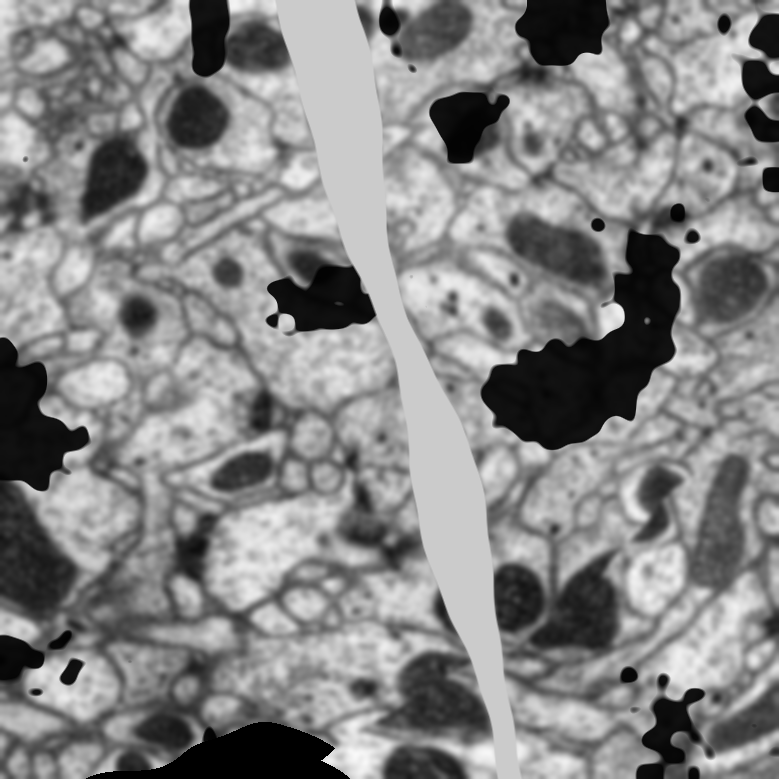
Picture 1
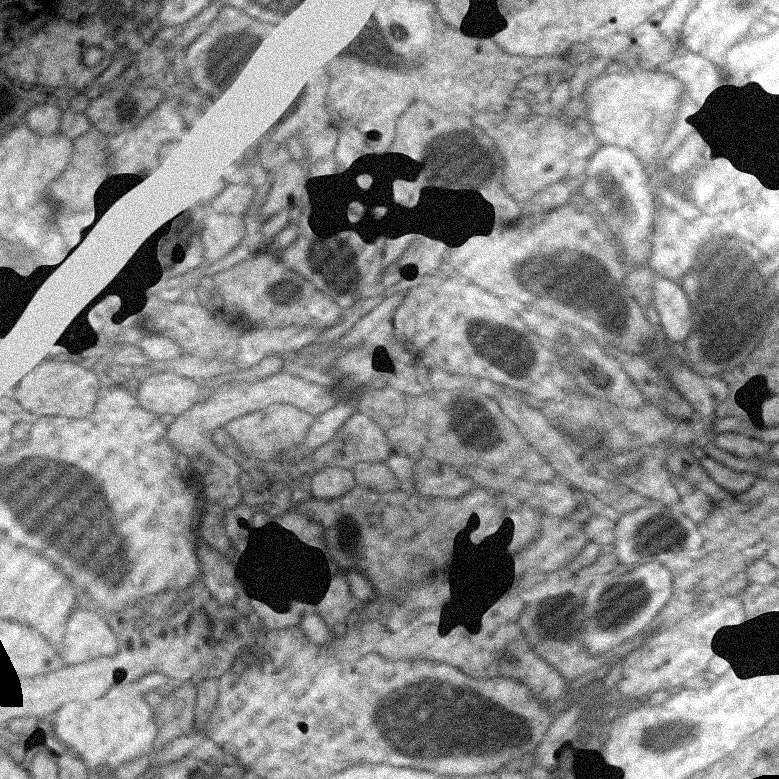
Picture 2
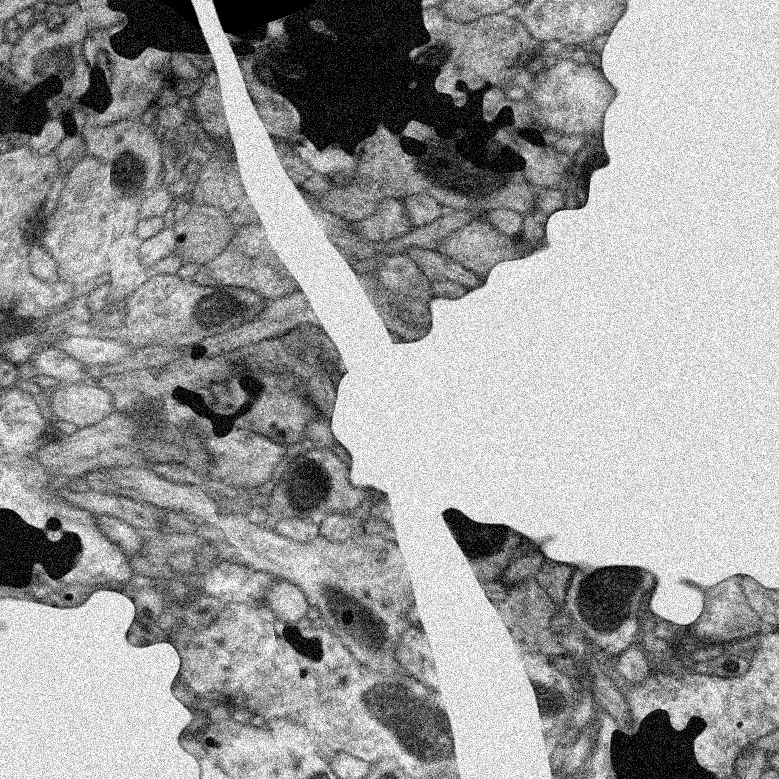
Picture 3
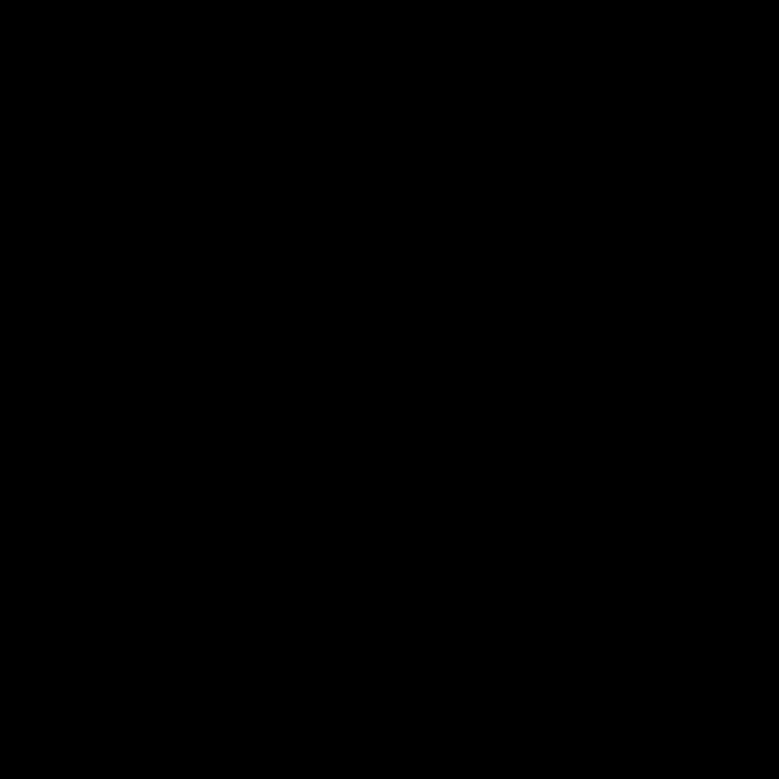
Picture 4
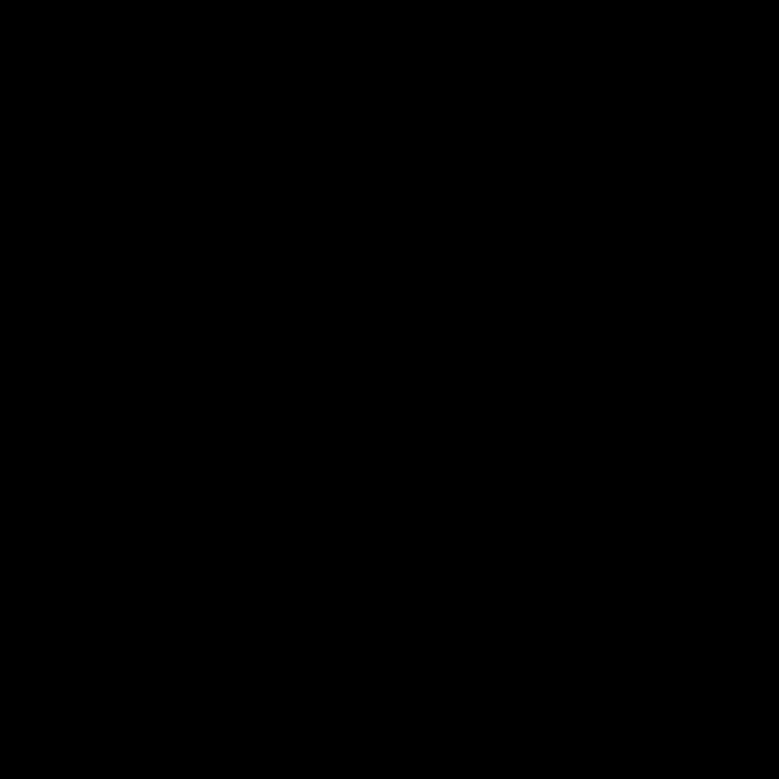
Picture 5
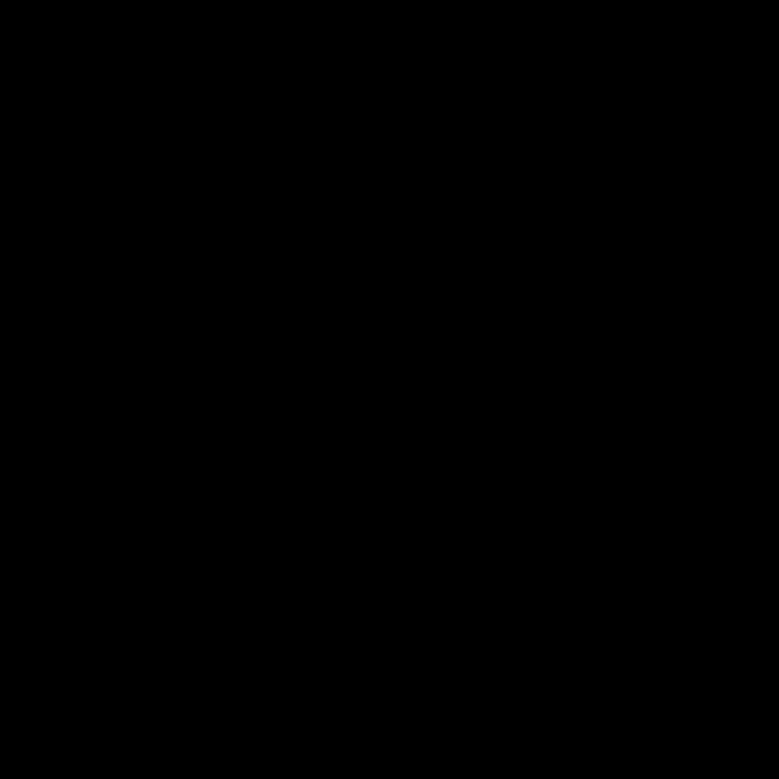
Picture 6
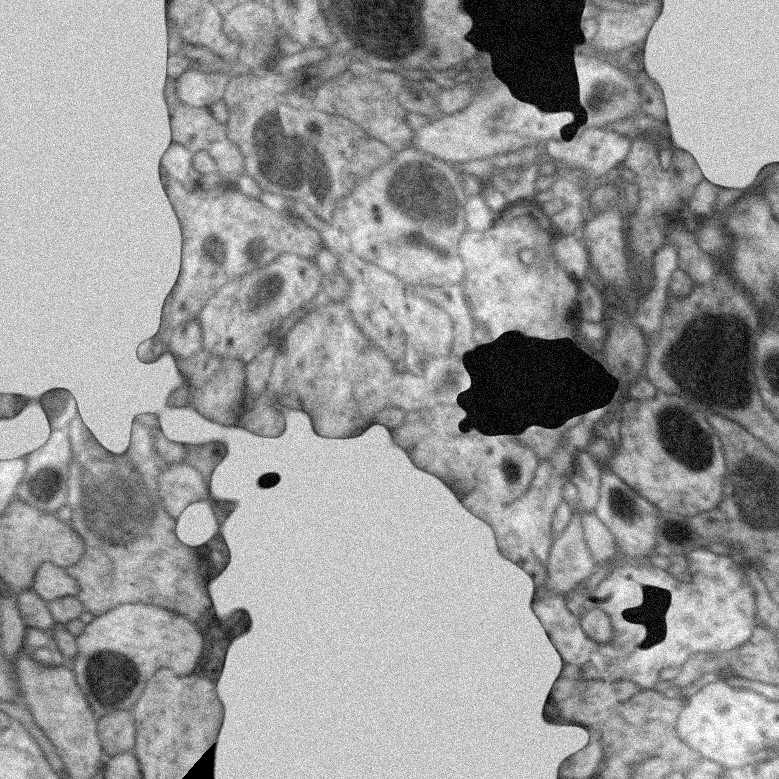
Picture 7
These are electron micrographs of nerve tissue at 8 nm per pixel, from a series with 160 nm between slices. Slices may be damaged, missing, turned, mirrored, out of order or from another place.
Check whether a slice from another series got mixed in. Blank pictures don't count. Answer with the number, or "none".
none

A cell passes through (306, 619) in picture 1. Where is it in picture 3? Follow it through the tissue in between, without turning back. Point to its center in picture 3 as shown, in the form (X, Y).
(289, 604)

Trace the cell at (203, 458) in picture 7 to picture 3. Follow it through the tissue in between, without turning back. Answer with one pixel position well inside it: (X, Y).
(138, 391)

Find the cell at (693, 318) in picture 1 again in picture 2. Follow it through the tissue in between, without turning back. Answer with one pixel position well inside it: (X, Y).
(675, 318)

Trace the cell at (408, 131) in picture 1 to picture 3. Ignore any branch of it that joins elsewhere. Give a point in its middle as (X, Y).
(320, 156)

